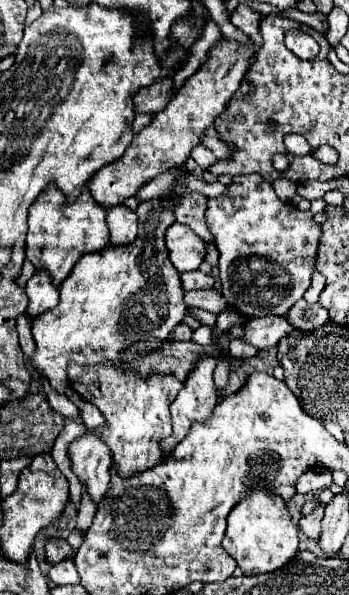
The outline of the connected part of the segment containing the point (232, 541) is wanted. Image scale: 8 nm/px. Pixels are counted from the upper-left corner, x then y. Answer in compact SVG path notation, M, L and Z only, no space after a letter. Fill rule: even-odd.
M252 488L228 514L222 546L246 576L278 570L294 558L294 552L298 552L298 526L292 522L292 514L280 496L266 488Z

